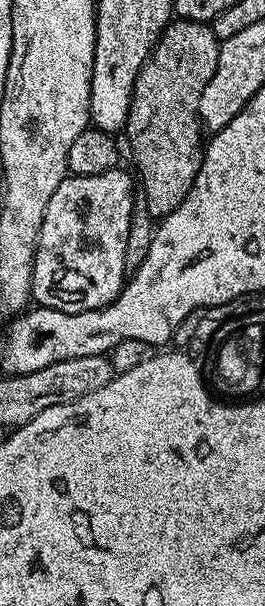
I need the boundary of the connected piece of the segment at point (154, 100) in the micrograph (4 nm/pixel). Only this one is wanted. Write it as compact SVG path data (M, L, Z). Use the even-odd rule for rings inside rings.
M175 19L162 32L158 45L150 52L150 57L146 59L136 78L124 137L126 136L127 142L130 143L130 152L134 155L135 166L138 167L136 176L140 181L140 191L147 196L147 210L154 218L172 214L172 210L176 210L176 206L180 206L180 202L188 198L188 190L192 190L196 182L196 174L202 165L204 151L200 94L204 94L204 86L208 86L208 78L216 74L219 43L209 23L200 20Z

